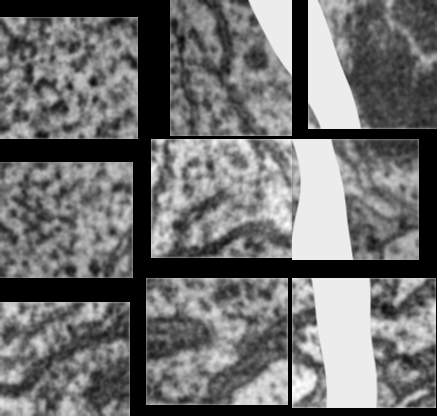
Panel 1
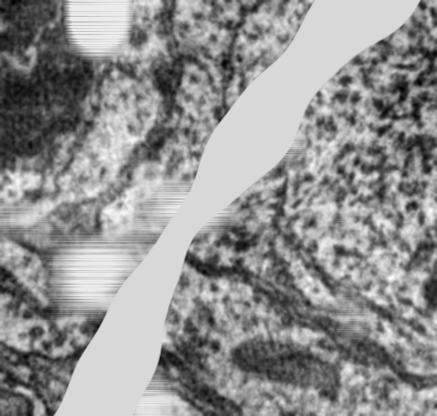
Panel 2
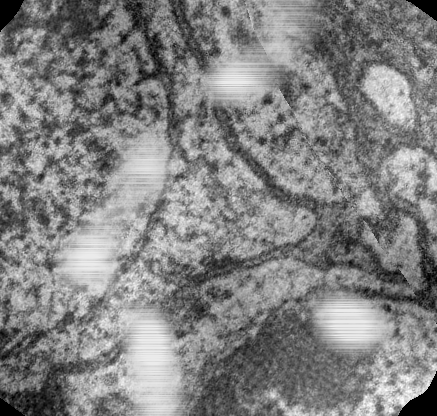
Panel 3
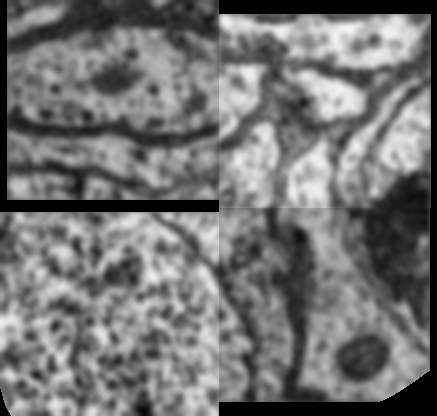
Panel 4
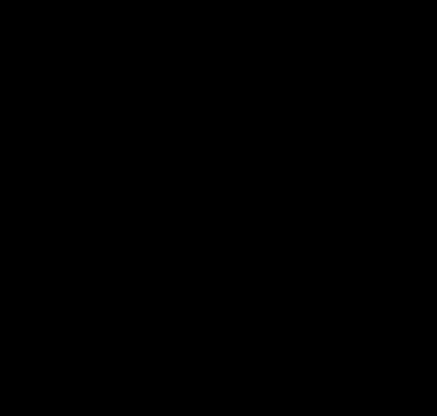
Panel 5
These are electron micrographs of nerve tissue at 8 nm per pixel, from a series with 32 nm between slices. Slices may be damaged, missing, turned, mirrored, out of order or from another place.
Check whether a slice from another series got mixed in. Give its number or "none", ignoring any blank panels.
none

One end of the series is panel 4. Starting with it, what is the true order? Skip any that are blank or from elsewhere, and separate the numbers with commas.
4, 3, 2, 1

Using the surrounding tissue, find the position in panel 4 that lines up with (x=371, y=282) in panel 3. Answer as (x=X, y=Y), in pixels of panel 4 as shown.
(x=368, y=131)

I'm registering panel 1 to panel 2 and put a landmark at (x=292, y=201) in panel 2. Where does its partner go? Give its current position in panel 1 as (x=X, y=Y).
(x=126, y=213)

